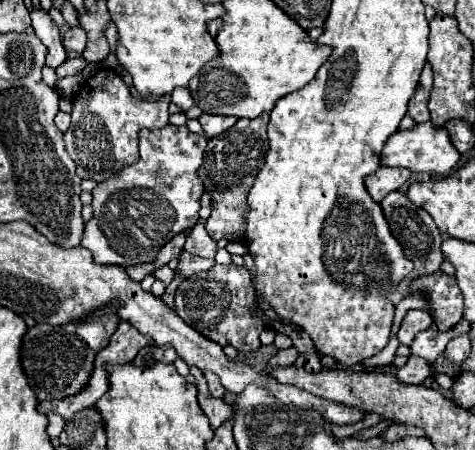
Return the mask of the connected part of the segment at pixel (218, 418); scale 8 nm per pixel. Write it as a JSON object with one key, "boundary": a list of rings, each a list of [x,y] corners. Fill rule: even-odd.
{"boundary":[[[190,367],[190,375],[196,377],[196,387],[198,387],[198,401],[200,401],[200,407],[204,411],[204,415],[210,419],[210,425],[212,429],[218,429],[224,421],[232,419],[232,407],[226,405],[222,399],[214,399],[208,391],[208,385],[206,385],[206,379],[202,375],[202,371],[198,367]]]}

